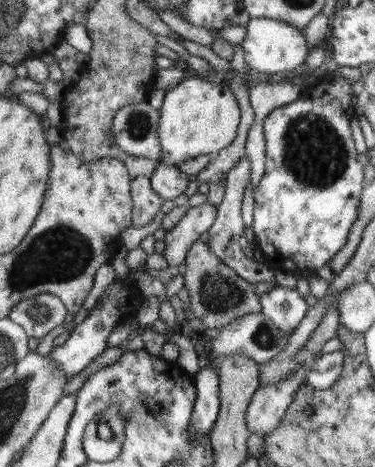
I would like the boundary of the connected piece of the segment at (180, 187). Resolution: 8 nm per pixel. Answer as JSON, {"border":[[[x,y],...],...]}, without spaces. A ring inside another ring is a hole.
{"border":[[[158,163],[151,177],[152,190],[163,200],[176,199],[185,193],[190,183],[188,176],[188,173],[180,171],[176,166]]]}

